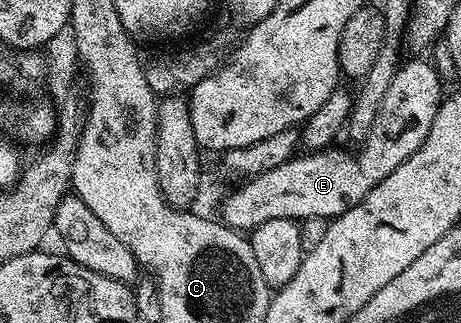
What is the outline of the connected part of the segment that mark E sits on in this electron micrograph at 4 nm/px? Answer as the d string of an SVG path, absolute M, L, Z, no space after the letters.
M413 57L410 61L402 62L401 67L395 73L395 81L391 81L391 89L387 89L387 97L383 97L383 105L379 105L379 117L375 117L375 125L371 125L371 133L366 137L361 151L357 156L348 155L345 151L333 151L334 149L314 150L312 153L301 153L292 159L288 159L283 165L279 165L275 169L267 169L267 173L262 175L254 175L252 179L248 180L238 191L233 192L225 199L225 204L221 207L221 215L219 215L220 222L225 226L233 228L235 231L242 233L248 233L253 228L259 226L263 221L271 221L272 219L295 219L298 221L304 221L307 219L328 219L330 221L337 218L347 209L351 209L355 205L359 205L359 201L363 201L363 197L367 193L371 193L371 189L375 189L375 185L379 185L379 181L383 181L383 177L387 177L387 173L395 173L395 169L399 169L399 165L403 165L403 161L407 161L407 157L411 157L411 153L415 153L415 149L419 149L419 145L423 145L423 141L427 137L427 133L431 129L431 121L435 121L435 113L439 109L443 98L443 82L440 76L437 75L437 71L432 62L426 61L424 63L421 57Z

